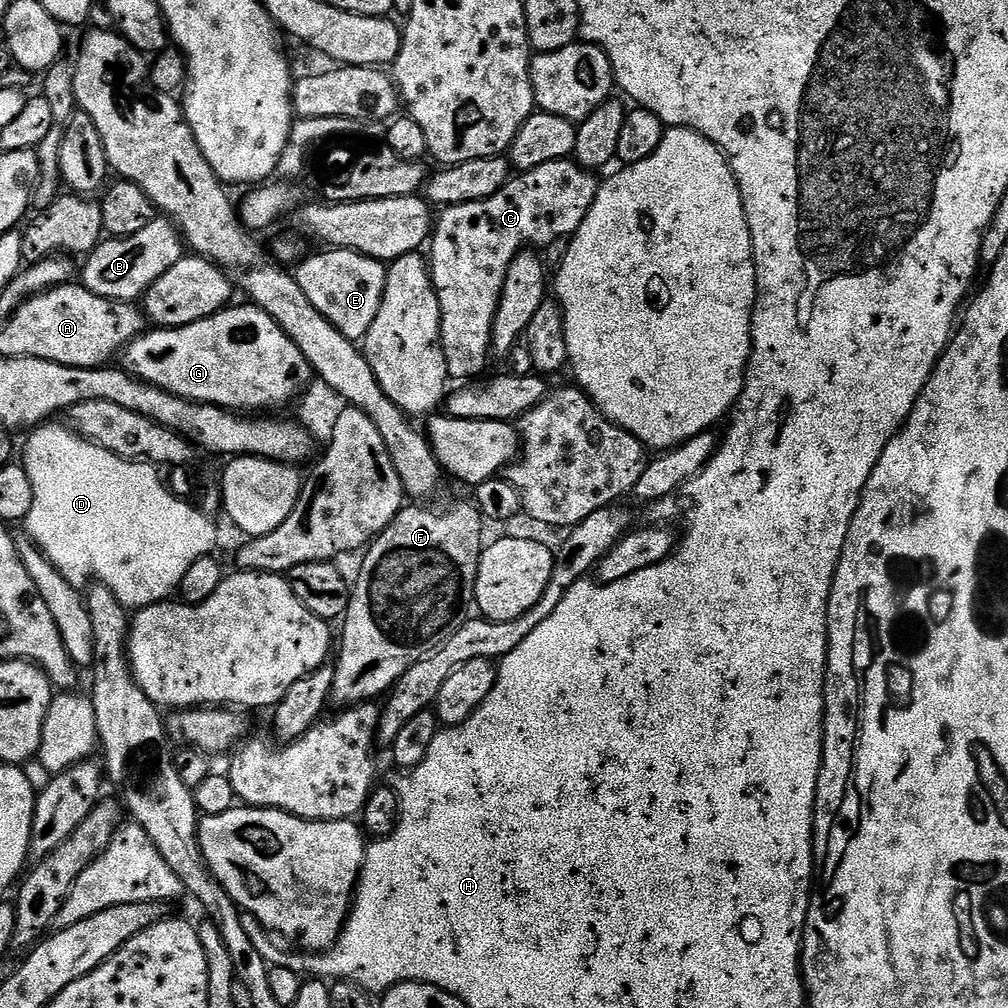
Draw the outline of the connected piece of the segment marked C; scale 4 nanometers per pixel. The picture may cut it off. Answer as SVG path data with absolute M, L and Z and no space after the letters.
M572 158L546 162L509 179L504 188L490 198L453 204L435 217L426 259L432 274L432 288L440 303L440 345L446 358L448 375L453 381L472 382L485 375L484 367L492 352L492 323L510 262L514 262L525 246L552 244L559 236L571 238L575 234L576 227L586 218L596 197L598 180L592 176L595 175L581 168Z

